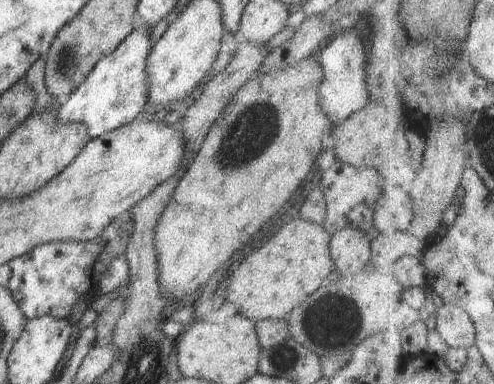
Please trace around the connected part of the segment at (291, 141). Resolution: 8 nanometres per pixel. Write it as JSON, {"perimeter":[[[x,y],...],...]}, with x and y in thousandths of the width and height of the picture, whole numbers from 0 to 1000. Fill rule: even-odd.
{"perimeter":[[[634,148],[585,167],[577,180],[557,180],[540,195],[520,190],[484,227],[482,245],[435,310],[314,586],[310,643],[318,659],[318,721],[324,758],[342,784],[342,805],[358,805],[366,773],[399,771],[427,719],[455,695],[464,669],[488,648],[528,586],[565,555],[589,518],[589,503],[597,503],[634,445],[638,409],[650,388],[658,391],[650,359],[678,328],[646,279],[644,237],[652,206],[652,169]]]}

